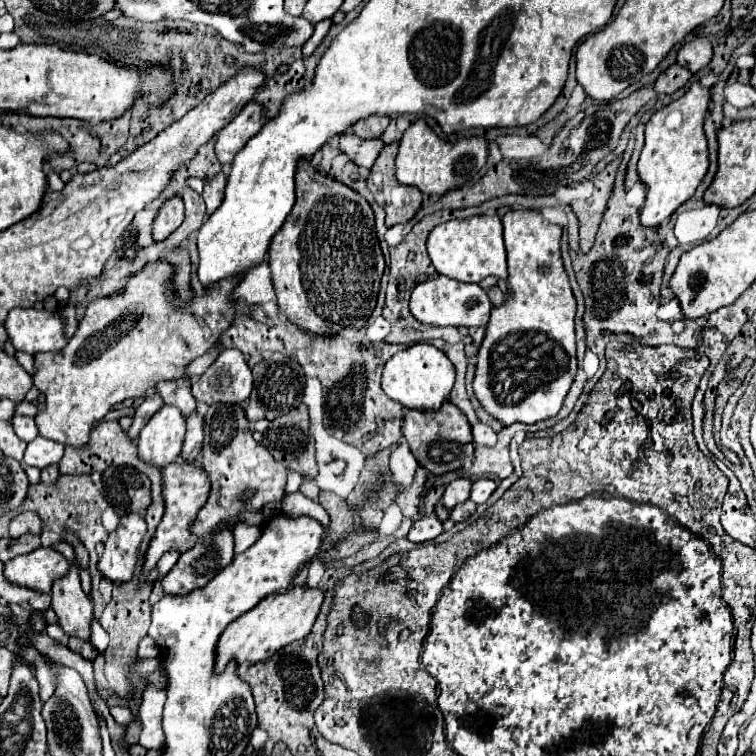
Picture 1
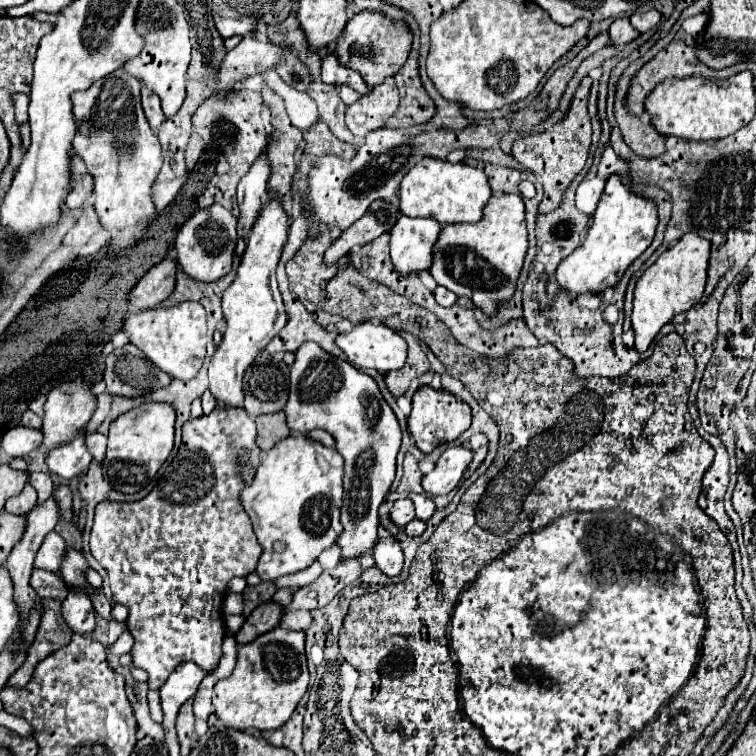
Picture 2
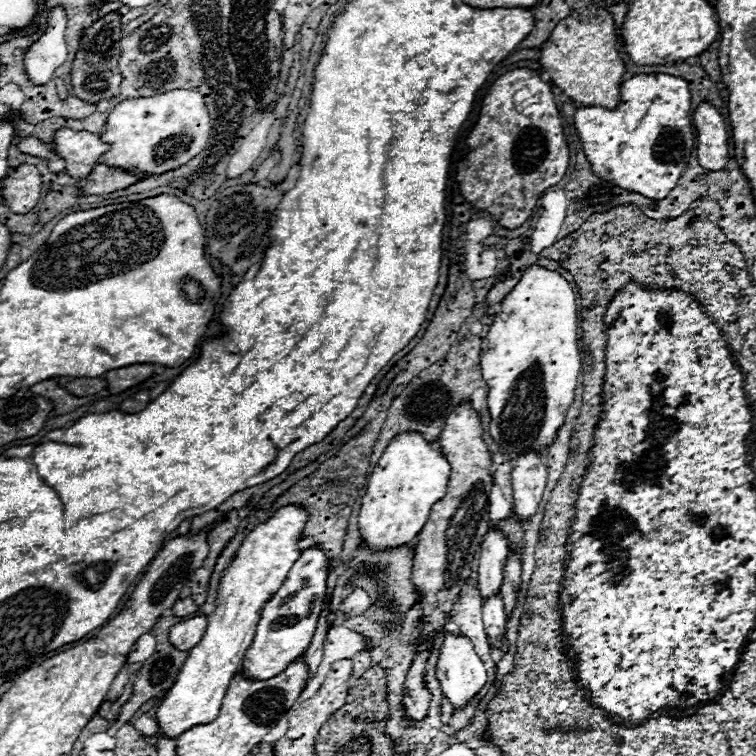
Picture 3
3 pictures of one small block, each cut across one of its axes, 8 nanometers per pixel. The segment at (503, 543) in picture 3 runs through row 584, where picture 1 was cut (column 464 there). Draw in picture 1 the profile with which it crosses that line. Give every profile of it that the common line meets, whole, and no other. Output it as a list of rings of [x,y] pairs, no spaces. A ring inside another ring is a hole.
[[[456,478],[456,480],[452,480],[452,482],[446,486],[444,494],[442,494],[442,504],[444,504],[448,510],[452,510],[456,504],[468,500],[470,488],[472,488],[472,482],[466,480],[466,478]]]

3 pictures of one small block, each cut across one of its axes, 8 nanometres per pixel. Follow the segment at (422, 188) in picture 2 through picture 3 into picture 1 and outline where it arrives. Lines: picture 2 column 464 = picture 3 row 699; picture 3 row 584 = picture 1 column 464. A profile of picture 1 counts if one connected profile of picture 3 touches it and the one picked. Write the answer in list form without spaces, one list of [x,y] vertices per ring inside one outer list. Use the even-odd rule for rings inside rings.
[[[470,216],[438,224],[428,234],[428,254],[436,272],[462,282],[482,282],[486,276],[506,280],[506,250],[502,240],[502,220],[498,216]]]

